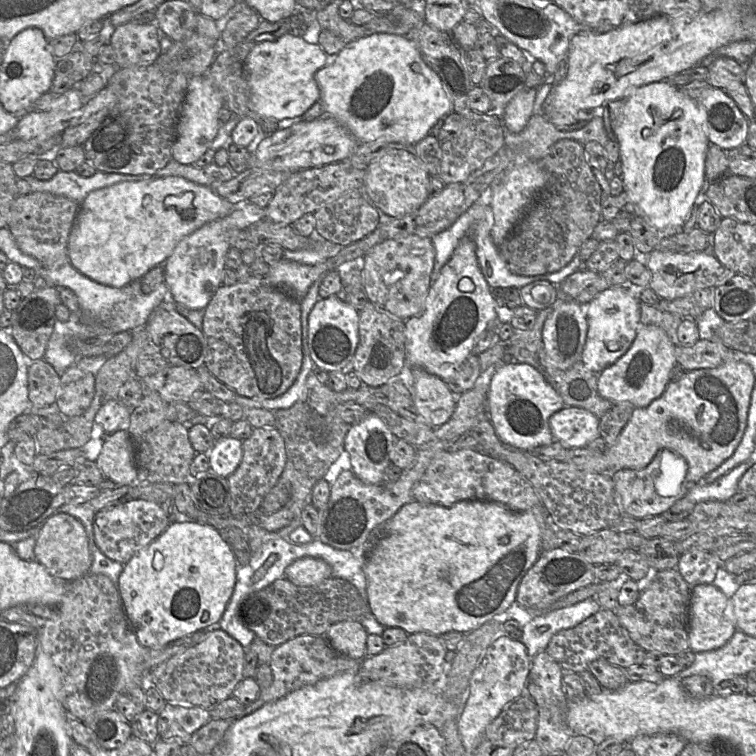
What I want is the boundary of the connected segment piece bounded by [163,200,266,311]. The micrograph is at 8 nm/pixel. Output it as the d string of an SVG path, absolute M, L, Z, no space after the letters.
M247 200L233 204L228 215L210 221L182 238L163 264L165 283L169 289L171 299L176 304L189 309L203 311L216 290L222 285L225 255L230 248L228 242L230 233L249 228L251 225L264 220L265 217L265 208Z

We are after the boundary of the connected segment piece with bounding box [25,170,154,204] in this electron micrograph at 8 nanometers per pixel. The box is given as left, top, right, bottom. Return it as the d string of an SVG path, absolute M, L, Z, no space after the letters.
M59 170L50 180L38 180L33 175L26 177L30 190L48 192L64 196L81 204L86 196L97 189L123 181L140 181L152 179L154 175L129 175L96 171L90 177L82 177L77 172Z

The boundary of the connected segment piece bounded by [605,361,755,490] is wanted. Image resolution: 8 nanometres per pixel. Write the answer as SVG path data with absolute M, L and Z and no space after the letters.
M741 361L684 372L680 378L669 382L662 395L648 406L634 408L614 444L606 448L605 454L613 475L621 469L643 469L657 454L667 449L685 460L689 490L690 486L698 484L703 477L730 458L739 446L747 427L754 384L755 375L751 366Z

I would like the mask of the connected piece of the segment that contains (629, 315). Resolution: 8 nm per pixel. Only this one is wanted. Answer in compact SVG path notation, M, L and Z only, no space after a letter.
M608 287L589 303L586 318L588 331L582 361L587 369L599 374L623 356L635 339L640 324L637 294L621 287Z

